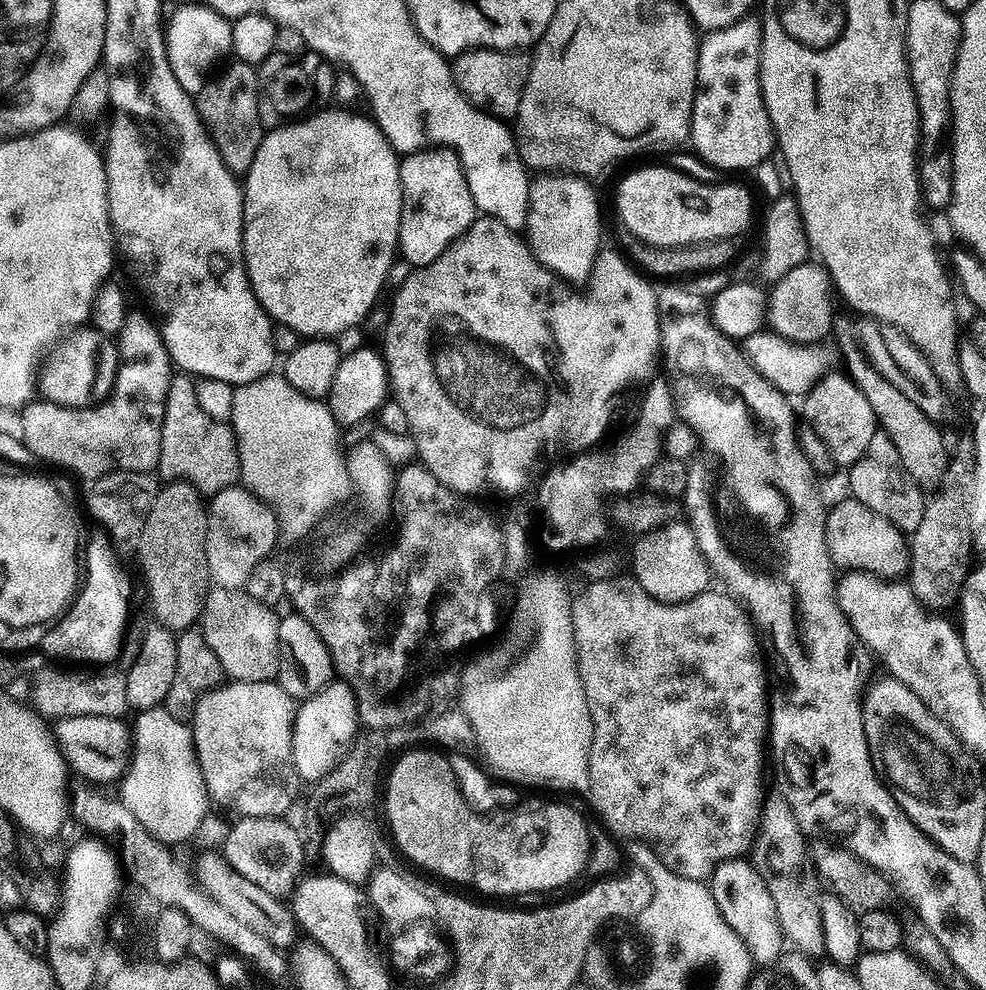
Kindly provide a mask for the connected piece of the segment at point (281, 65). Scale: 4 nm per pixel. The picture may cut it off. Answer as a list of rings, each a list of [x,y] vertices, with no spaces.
[[[311,50],[297,57],[273,52],[256,68],[258,114],[261,124],[268,130],[280,128],[317,111],[325,102],[332,100],[333,79],[333,65]]]

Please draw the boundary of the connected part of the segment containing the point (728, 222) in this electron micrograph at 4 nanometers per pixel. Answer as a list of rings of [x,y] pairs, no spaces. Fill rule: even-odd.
[[[636,168],[620,180],[616,188],[616,212],[624,223],[629,237],[654,246],[688,246],[693,242],[707,242],[717,238],[736,238],[743,228],[752,224],[752,196],[740,184],[725,182],[704,183],[688,176],[679,169]]]

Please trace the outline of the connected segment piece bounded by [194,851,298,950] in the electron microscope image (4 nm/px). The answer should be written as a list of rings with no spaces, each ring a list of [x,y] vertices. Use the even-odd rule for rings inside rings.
[[[219,851],[204,852],[197,858],[194,876],[201,891],[237,922],[242,922],[242,926],[254,930],[254,934],[262,934],[266,942],[278,949],[286,950],[293,945],[292,938],[298,933],[298,925],[291,907],[281,897],[266,894],[266,890],[254,886],[254,882],[242,878],[242,874],[238,874],[238,870],[234,870],[234,866],[230,866],[230,862]]]

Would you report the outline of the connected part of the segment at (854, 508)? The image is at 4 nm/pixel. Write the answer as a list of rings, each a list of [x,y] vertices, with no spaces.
[[[845,498],[827,509],[824,517],[826,546],[837,569],[865,572],[879,578],[900,578],[908,571],[909,541],[894,522],[886,522],[882,514],[874,514],[870,506]]]

